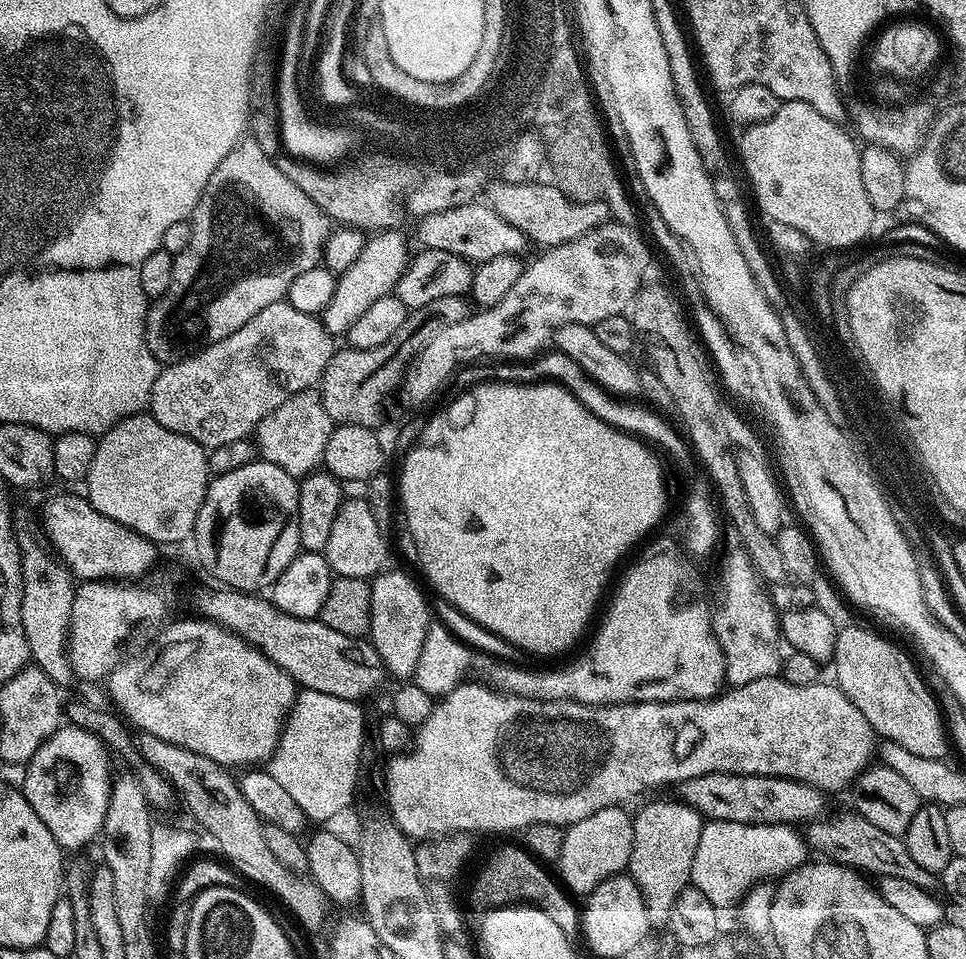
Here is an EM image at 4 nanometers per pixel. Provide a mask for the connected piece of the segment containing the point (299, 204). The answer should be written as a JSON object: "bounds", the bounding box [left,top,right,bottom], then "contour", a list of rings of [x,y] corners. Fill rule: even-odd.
{"bounds":[144,138,330,366],"contour":[[[242,138],[218,162],[218,170],[210,174],[210,182],[206,182],[202,198],[198,198],[190,223],[190,246],[176,256],[170,290],[151,301],[148,310],[148,328],[144,333],[154,358],[162,366],[176,364],[214,342],[222,342],[222,338],[230,338],[258,310],[266,310],[266,306],[285,299],[290,282],[321,263],[330,231],[330,221],[324,212],[278,170],[275,159],[264,154],[251,138]]]}

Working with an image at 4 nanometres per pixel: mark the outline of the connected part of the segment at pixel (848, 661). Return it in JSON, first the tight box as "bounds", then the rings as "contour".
{"bounds":[834,627,950,760],"contour":[[[841,627],[836,633],[836,654],[834,665],[836,664],[835,683],[862,710],[862,718],[870,722],[873,733],[881,741],[889,740],[902,750],[910,750],[913,754],[918,754],[921,758],[934,758],[943,760],[950,752],[950,739],[946,731],[945,719],[942,715],[941,705],[937,697],[932,697],[930,689],[924,685],[924,680],[920,677],[918,669],[912,665],[912,660],[896,644],[891,644],[884,636],[879,636],[876,632],[871,632],[868,628],[844,628]]]}

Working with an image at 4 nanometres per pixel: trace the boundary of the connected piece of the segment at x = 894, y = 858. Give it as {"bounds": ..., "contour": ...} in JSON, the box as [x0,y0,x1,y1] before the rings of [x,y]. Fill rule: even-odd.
{"bounds":[806,814,937,890],"contour":[[[849,814],[838,820],[813,822],[807,825],[806,840],[813,849],[825,852],[827,859],[837,862],[872,878],[889,876],[890,878],[906,878],[906,882],[914,882],[914,886],[932,890],[937,887],[937,873],[922,870],[914,858],[910,858],[910,850],[906,850],[903,839],[886,834],[886,830],[878,830],[878,826],[870,826],[862,817]]]}

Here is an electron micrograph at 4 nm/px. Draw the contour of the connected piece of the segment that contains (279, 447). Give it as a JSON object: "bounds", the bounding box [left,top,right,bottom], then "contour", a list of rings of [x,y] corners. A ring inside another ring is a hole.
{"bounds":[254,387,334,478],"contour":[[[315,387],[294,394],[286,398],[286,402],[278,406],[278,410],[266,414],[266,418],[258,422],[254,443],[259,459],[286,470],[286,474],[303,478],[321,467],[326,442],[330,442],[333,427],[334,421],[330,414],[326,414],[326,406],[320,400],[319,391]]]}

